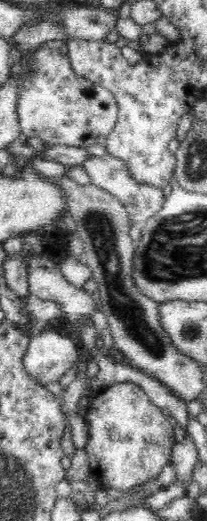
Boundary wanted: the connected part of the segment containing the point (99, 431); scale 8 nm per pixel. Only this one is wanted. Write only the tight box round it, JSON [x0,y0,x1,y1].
[84,382,176,490]

